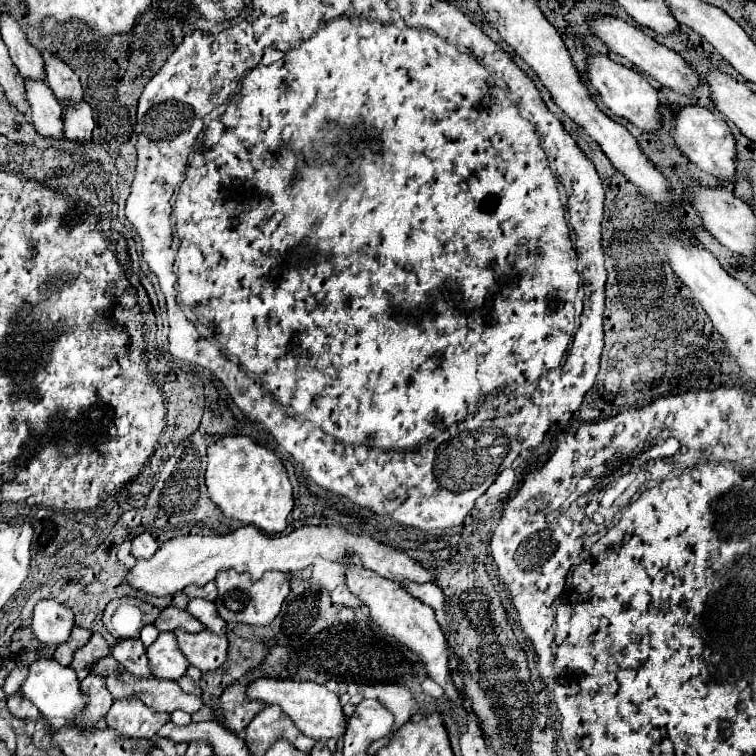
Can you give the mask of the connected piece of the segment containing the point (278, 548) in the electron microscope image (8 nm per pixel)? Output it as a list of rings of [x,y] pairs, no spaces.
[[[247,525],[239,527],[237,531],[229,535],[187,535],[187,537],[175,537],[165,541],[157,553],[151,559],[139,559],[133,569],[125,575],[125,583],[141,591],[145,595],[153,597],[165,597],[173,595],[177,591],[183,591],[189,585],[203,587],[209,581],[215,579],[217,573],[235,569],[235,571],[249,571],[251,579],[259,579],[267,571],[283,571],[293,573],[299,569],[309,567],[317,557],[323,557],[327,561],[343,563],[351,557],[359,557],[365,569],[375,571],[377,575],[403,583],[403,581],[415,581],[425,583],[433,581],[435,577],[423,569],[419,563],[415,563],[411,557],[407,557],[399,549],[391,549],[371,537],[361,537],[355,533],[345,531],[343,527],[301,527],[287,535],[267,535],[261,533],[257,527]]]

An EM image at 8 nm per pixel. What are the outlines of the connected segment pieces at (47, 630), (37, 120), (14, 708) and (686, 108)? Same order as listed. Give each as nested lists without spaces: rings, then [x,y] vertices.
[[[47,599],[35,605],[33,617],[31,617],[31,631],[41,643],[61,645],[63,641],[69,639],[73,625],[75,621],[73,621],[71,609],[63,607],[61,603]]]
[[[25,81],[27,101],[31,105],[31,121],[35,131],[43,137],[61,139],[63,137],[63,109],[51,89],[39,81]]]
[[[15,693],[15,695],[9,697],[7,707],[9,707],[9,713],[15,715],[15,717],[19,717],[19,719],[37,721],[37,709],[35,709],[35,705],[31,705],[27,699],[19,697],[19,693]]]
[[[683,105],[673,115],[673,129],[671,137],[679,151],[687,155],[697,167],[715,175],[717,179],[733,179],[735,175],[735,139],[727,121],[713,111],[699,107],[699,105]]]

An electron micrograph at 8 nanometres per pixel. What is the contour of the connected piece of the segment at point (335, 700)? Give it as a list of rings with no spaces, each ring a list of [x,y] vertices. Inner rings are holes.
[[[257,677],[247,685],[247,699],[261,701],[267,705],[279,705],[285,715],[289,715],[299,731],[313,739],[339,739],[345,733],[345,715],[339,705],[339,697],[325,689],[325,685],[313,681],[295,681],[295,679],[275,679],[275,677]]]

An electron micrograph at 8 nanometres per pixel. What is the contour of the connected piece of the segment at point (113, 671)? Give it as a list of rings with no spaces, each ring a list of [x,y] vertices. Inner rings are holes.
[[[107,655],[99,661],[95,661],[95,665],[91,665],[91,675],[101,675],[105,679],[105,685],[109,689],[109,693],[113,695],[113,699],[127,699],[127,697],[135,697],[135,699],[141,699],[147,707],[155,709],[155,711],[163,711],[163,713],[171,713],[175,709],[183,709],[187,713],[195,713],[203,701],[201,697],[197,695],[189,695],[185,693],[177,681],[171,681],[171,679],[157,679],[157,677],[135,677],[133,673],[129,673],[127,669],[123,669],[123,665],[119,665],[119,661],[113,659],[113,655]]]

